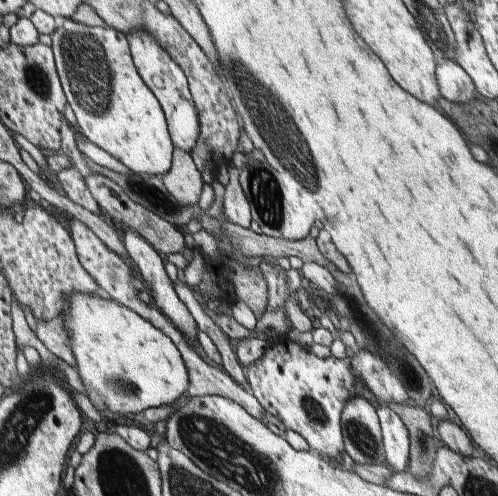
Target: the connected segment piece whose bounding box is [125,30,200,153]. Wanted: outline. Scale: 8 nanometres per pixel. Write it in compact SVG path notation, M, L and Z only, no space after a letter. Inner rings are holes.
M130 30L125 34L129 40L129 48L132 50L133 62L142 80L160 104L165 115L168 132L173 140L173 147L180 148L184 152L191 152L200 139L200 120L197 104L194 101L192 90L188 90L186 73L170 56L156 37L150 36L146 30Z

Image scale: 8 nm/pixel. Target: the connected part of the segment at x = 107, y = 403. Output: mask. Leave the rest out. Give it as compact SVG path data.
M72 292L64 320L69 321L71 348L76 358L78 374L90 400L103 405L114 414L138 414L147 408L171 405L174 400L189 390L190 374L181 350L174 344L173 338L166 336L152 321L145 320L140 313L128 306L119 304L111 298L102 298L98 294Z

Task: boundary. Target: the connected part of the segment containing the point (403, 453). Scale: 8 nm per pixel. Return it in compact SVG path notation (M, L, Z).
M378 405L376 413L378 414L381 427L386 466L393 471L406 471L411 442L408 428L406 428L400 416L386 405Z

